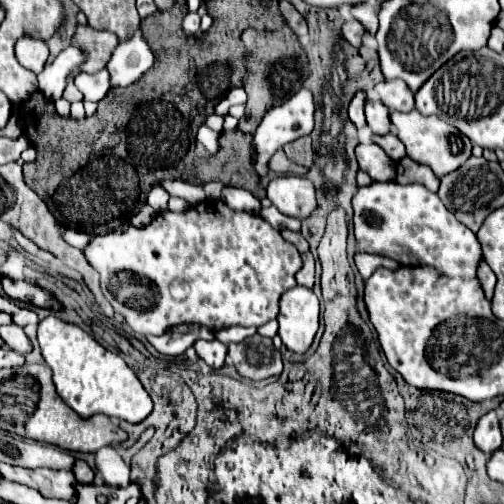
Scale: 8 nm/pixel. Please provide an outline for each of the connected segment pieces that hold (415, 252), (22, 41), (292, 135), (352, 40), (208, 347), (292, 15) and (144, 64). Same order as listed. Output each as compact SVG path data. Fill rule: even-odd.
M374 181L356 191L352 199L352 207L354 207L354 235L362 251L390 257L396 263L408 265L408 267L430 265L446 275L476 277L476 267L478 267L478 261L482 259L476 235L470 229L466 229L448 209L444 209L442 201L438 201L438 195L428 191L426 187L400 185L396 181L388 181L388 183Z
M20 37L16 41L16 59L30 71L40 73L48 59L48 47L44 41L34 37Z
M302 87L296 95L292 95L286 103L282 103L280 107L270 109L270 113L266 113L266 117L260 121L254 139L252 139L252 149L254 149L254 171L264 177L268 173L268 161L270 157L282 149L286 143L296 141L298 137L310 135L314 129L314 95L312 91L308 91L306 87Z
M356 19L344 21L344 25L342 25L342 37L344 37L350 45L360 47L360 43L362 43L362 33L364 33L362 23L358 23Z
M198 341L194 343L194 349L198 353L198 357L210 367L210 369L220 369L224 365L224 359L226 359L226 351L228 347L222 345L220 341Z
M280 1L280 13L282 13L286 25L288 25L300 39L308 35L308 27L306 27L304 17L302 17L288 1Z
M138 29L134 37L114 49L106 69L110 73L110 87L128 87L140 79L144 71L148 71L154 63L154 55L148 43L142 39L142 31Z

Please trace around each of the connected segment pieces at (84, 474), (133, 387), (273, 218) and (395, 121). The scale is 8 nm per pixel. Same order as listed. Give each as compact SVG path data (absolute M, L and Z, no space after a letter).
M76 461L76 463L72 465L72 473L74 473L76 481L80 481L80 483L92 483L92 479L94 479L92 469L90 469L84 461Z
M48 315L38 325L38 343L48 367L52 369L58 395L80 417L104 413L128 423L140 423L152 413L152 399L136 373L122 361L120 355L106 351L80 327Z
M273 205L268 208L262 208L260 215L262 215L264 219L268 219L268 223L270 223L274 229L278 229L278 231L282 231L282 229L300 231L300 219L294 219L294 217L286 217L286 215L282 215L282 213Z
M412 109L408 113L398 113L398 111L390 113L390 121L396 127L396 135L406 145L406 155L416 163L424 163L432 167L432 171L438 177L458 169L470 157L470 149L472 149L470 139L462 137L458 129L454 129L452 125L446 125L446 121L442 121L440 117L434 117L434 115L426 117L416 109Z

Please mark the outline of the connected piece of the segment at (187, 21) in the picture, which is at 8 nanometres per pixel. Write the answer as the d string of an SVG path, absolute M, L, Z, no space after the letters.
M188 12L183 19L182 28L191 41L196 41L202 35L200 16L196 12Z

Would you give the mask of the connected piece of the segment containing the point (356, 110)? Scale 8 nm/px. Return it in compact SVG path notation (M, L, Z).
M356 93L348 105L348 119L354 123L356 129L366 125L366 121L364 121L364 99L366 99L364 93Z

